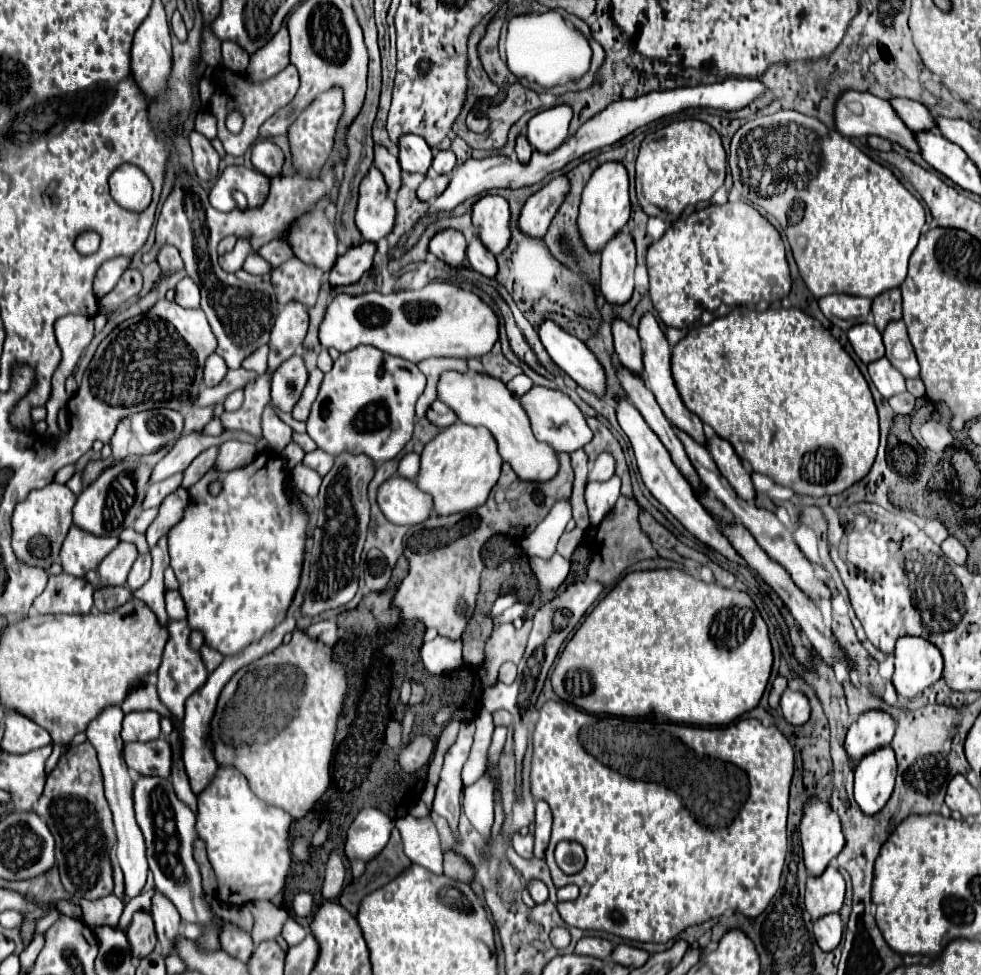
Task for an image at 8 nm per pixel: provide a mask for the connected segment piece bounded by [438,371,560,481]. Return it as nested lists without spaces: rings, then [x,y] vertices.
[[[446,371],[438,383],[438,399],[454,409],[458,421],[468,425],[482,425],[492,431],[498,451],[506,463],[518,473],[522,481],[550,481],[558,473],[558,453],[548,445],[536,441],[530,429],[528,415],[520,405],[518,397],[512,395],[506,385],[486,373],[466,373],[458,375],[456,371]]]

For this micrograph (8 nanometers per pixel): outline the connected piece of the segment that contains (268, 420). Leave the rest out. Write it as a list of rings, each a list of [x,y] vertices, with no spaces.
[[[268,404],[262,413],[262,435],[276,453],[280,453],[290,443],[292,429],[274,413],[273,404]]]

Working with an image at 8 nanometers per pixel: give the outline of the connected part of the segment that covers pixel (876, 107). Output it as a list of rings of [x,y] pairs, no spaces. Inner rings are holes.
[[[852,89],[844,91],[844,93],[838,97],[836,105],[834,105],[834,125],[836,125],[836,131],[842,133],[842,135],[846,135],[846,137],[878,135],[878,137],[884,137],[884,139],[888,139],[888,141],[892,141],[892,143],[900,143],[900,145],[906,147],[908,151],[918,153],[918,145],[914,143],[914,133],[898,119],[898,115],[894,113],[894,109],[890,107],[888,101],[884,101],[884,99],[880,99],[880,97],[872,95],[872,93],[862,93],[862,91],[852,91]],[[850,103],[862,105],[862,113],[860,113],[860,115],[852,113],[850,107],[848,107]]]

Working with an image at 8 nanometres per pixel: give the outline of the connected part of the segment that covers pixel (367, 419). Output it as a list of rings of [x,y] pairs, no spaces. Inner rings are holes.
[[[362,345],[352,351],[342,353],[336,361],[330,373],[324,375],[324,381],[320,385],[318,397],[312,405],[310,417],[306,421],[306,431],[310,439],[318,445],[318,449],[338,455],[338,451],[354,451],[370,455],[376,463],[384,463],[394,459],[402,447],[410,441],[412,429],[414,429],[414,405],[416,399],[422,395],[426,385],[426,377],[418,371],[418,367],[406,359],[398,359],[394,355],[386,355],[384,351],[378,351],[376,347]]]

